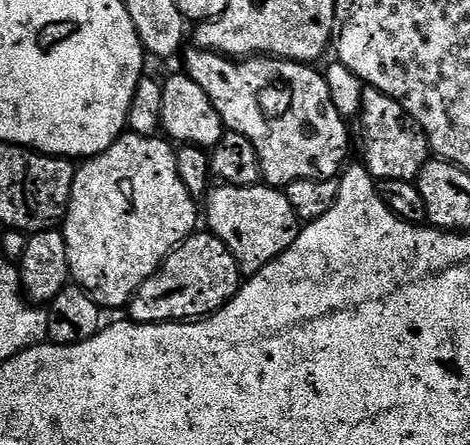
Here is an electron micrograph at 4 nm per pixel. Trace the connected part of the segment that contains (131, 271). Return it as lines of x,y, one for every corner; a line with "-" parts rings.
126,132
102,154
84,159
76,172
69,208
63,219
72,281
102,308
128,307
137,289
198,229
199,206
193,203
195,195
179,176
177,150
161,136
148,138

